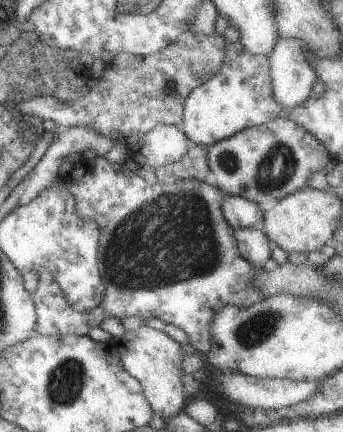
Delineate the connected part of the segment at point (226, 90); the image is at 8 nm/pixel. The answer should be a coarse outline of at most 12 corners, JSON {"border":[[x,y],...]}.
{"border":[[240,40],[175,126],[210,147],[283,116],[269,57]]}

